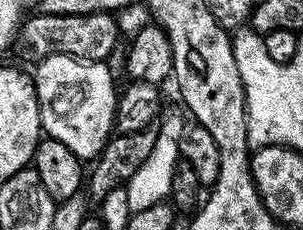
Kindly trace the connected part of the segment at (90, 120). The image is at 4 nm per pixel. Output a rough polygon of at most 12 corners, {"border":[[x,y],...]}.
{"border":[[52,55],[31,75],[44,134],[82,161],[115,131],[105,61]]}

